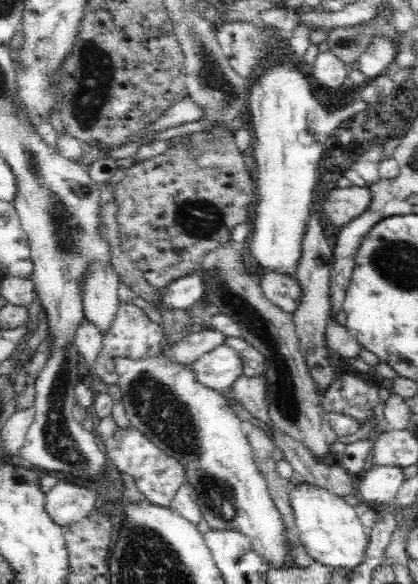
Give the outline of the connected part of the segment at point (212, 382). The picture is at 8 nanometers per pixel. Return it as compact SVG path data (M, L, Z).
M224 343L198 357L190 367L202 385L219 392L243 375L240 353Z

